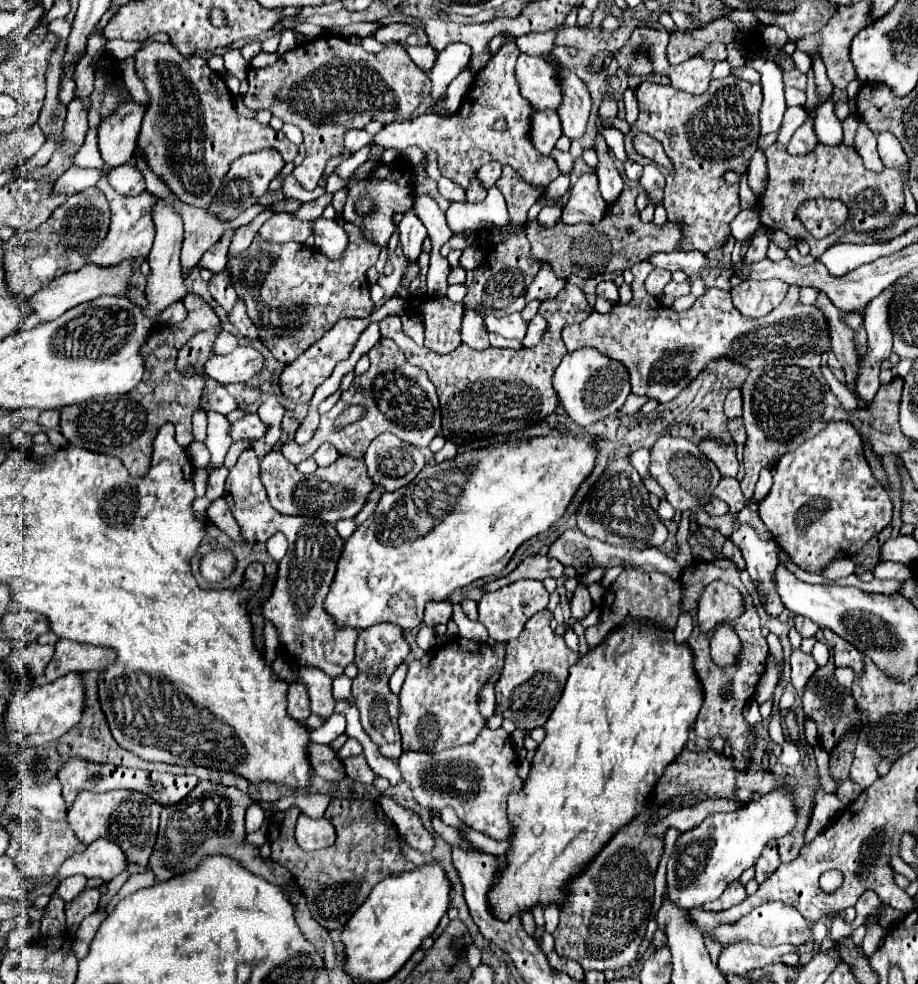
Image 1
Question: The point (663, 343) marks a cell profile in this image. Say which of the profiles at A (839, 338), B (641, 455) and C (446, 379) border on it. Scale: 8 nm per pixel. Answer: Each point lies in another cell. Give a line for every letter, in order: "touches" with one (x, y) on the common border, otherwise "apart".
A: touches (826, 324)
B: apart
C: touches (567, 326)

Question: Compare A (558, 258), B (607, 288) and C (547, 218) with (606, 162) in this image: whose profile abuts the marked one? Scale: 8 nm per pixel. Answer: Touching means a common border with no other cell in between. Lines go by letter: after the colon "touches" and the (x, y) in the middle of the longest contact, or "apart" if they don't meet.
A: touches (617, 196)
B: apart
C: apart

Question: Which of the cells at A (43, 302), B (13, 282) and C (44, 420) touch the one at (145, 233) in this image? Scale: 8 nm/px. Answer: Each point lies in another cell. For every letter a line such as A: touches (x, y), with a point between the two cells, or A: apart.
A: touches (109, 269)
B: touches (108, 225)
C: apart

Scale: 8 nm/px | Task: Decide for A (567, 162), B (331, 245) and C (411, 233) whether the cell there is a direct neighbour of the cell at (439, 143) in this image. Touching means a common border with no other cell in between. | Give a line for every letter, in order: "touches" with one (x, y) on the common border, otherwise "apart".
A: touches (556, 162)
B: apart
C: apart

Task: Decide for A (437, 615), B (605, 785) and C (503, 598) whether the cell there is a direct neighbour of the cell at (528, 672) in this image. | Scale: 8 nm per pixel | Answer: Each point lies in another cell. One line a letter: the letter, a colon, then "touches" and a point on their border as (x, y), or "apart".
A: apart
B: touches (562, 691)
C: touches (525, 624)

